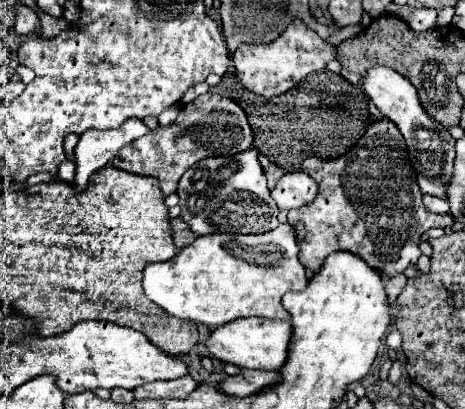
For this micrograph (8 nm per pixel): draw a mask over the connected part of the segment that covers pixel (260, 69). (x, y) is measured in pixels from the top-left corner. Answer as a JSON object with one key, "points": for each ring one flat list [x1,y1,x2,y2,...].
{"points":[[293,18,289,26,269,44,241,44,233,54,235,70,239,82,265,98,273,98,277,94,287,92,295,84,299,84,307,74,323,70,331,60,337,60,337,50,333,44,317,36,315,30,305,26,299,18]]}

